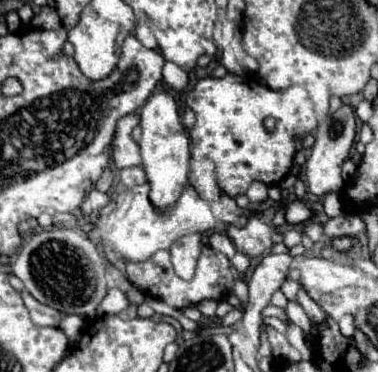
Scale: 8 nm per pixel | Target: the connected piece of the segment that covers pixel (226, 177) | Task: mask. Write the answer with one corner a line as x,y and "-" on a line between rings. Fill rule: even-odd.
238,74
198,80
188,92
186,104
196,112
196,124
190,130
192,160
212,160
218,186
230,198
246,194
248,186
256,180
266,186
280,184
292,170
296,152
294,138
302,138
318,126
310,96
302,86
276,92
258,80
-
268,116
276,118
274,132
266,132
264,128
264,118

